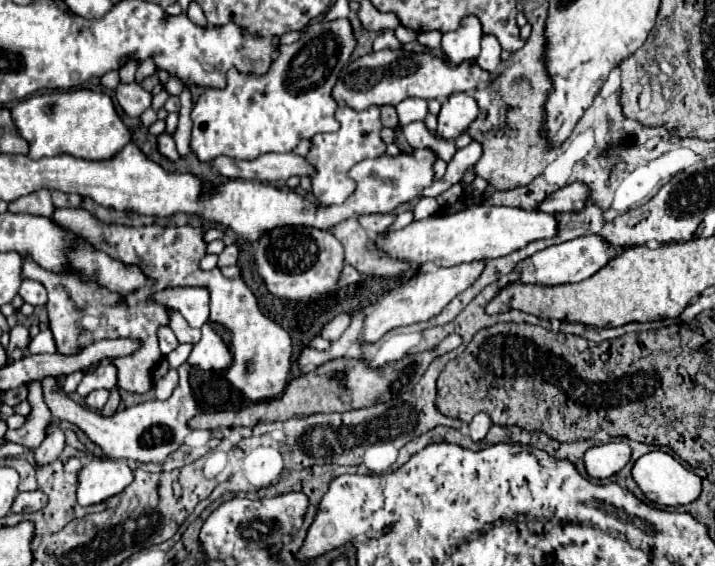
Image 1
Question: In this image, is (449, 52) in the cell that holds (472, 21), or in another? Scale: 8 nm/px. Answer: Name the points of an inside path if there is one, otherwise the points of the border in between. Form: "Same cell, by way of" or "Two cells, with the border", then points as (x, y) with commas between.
Same cell, by way of (454, 49)

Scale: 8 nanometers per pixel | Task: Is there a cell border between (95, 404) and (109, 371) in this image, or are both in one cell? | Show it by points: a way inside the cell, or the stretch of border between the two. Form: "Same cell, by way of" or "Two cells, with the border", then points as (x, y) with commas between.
Two cells, with the border (85, 397), (88, 396), (90, 392), (94, 392), (94, 390), (106, 389), (110, 391)

